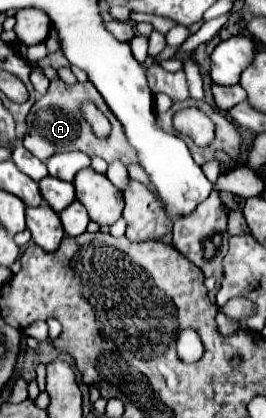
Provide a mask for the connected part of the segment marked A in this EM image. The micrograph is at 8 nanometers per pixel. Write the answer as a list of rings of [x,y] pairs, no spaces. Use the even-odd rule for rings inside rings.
[[[50,80],[50,88],[48,92],[36,100],[36,104],[32,106],[32,110],[28,112],[28,118],[26,118],[26,124],[28,124],[28,130],[26,130],[26,136],[24,136],[24,146],[36,156],[40,158],[42,162],[48,160],[50,156],[58,154],[58,152],[70,152],[70,150],[80,150],[88,156],[100,156],[104,158],[106,162],[114,162],[114,160],[120,160],[124,162],[126,166],[128,164],[136,164],[136,152],[132,152],[132,148],[128,146],[126,138],[124,138],[124,130],[120,126],[120,122],[116,120],[116,116],[108,110],[104,98],[100,98],[100,92],[90,84],[90,82],[76,82],[72,86],[64,84],[62,80]],[[84,100],[92,100],[102,112],[104,116],[110,120],[112,124],[112,132],[108,136],[108,140],[98,140],[92,130],[88,130],[88,126],[84,124],[84,118],[80,116],[80,102]]]

